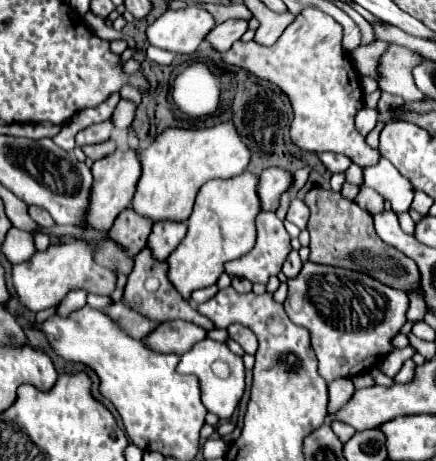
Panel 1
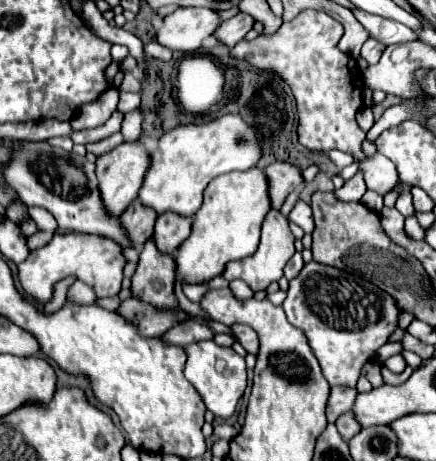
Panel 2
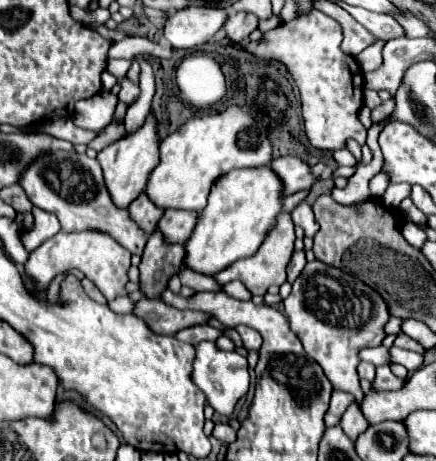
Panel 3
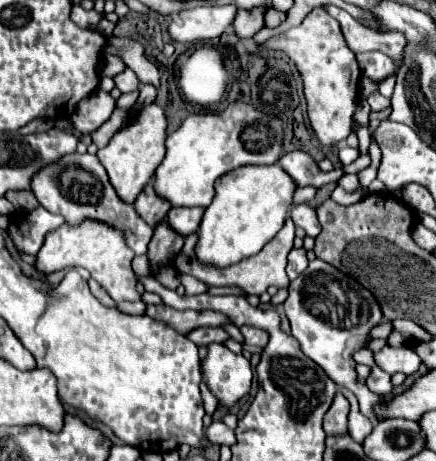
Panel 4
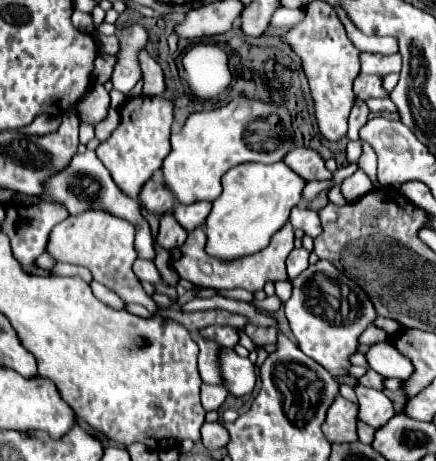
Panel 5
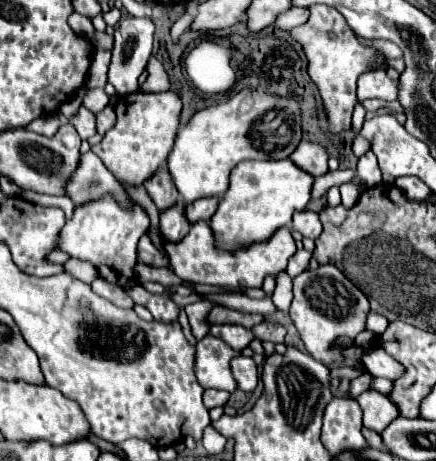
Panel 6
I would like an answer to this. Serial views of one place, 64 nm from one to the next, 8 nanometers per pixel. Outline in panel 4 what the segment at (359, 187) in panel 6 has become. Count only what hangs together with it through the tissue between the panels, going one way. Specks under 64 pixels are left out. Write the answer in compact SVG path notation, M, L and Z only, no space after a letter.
M345 174L338 180L337 184L348 192L354 192L360 188L357 174Z

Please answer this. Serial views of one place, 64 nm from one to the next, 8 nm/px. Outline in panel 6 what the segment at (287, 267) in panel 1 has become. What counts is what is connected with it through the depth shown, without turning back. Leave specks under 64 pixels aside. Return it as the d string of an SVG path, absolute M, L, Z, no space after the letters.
M304 248L302 250L298 250L290 260L288 260L288 268L286 268L286 272L292 276L292 278L296 278L298 274L302 274L306 268L308 268L308 260L310 260L310 252L306 252Z

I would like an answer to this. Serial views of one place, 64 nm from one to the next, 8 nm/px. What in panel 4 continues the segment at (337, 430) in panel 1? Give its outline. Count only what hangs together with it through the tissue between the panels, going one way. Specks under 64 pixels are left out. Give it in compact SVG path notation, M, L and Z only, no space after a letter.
M341 388L340 391L350 403L350 414L348 414L348 432L350 432L350 436L356 440L356 442L362 442L370 432L372 432L372 422L366 418L366 416L362 416L362 412L359 410L359 404L352 392L350 392L346 388Z

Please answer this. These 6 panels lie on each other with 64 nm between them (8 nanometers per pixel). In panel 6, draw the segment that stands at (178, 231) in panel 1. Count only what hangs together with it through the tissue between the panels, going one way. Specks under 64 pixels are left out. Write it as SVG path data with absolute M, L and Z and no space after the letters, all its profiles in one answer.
M200 198L184 206L184 216L186 220L190 220L190 224L198 220L210 220L210 216L216 212L216 206L218 206L218 198Z

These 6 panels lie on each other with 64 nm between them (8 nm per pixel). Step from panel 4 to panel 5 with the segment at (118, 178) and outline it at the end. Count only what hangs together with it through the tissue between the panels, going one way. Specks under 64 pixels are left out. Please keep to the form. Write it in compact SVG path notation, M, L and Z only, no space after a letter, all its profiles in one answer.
M138 96L124 100L120 106L120 126L112 136L96 148L96 156L112 174L116 186L134 200L146 180L162 166L162 160L170 152L170 126L172 126L172 102L160 96Z

